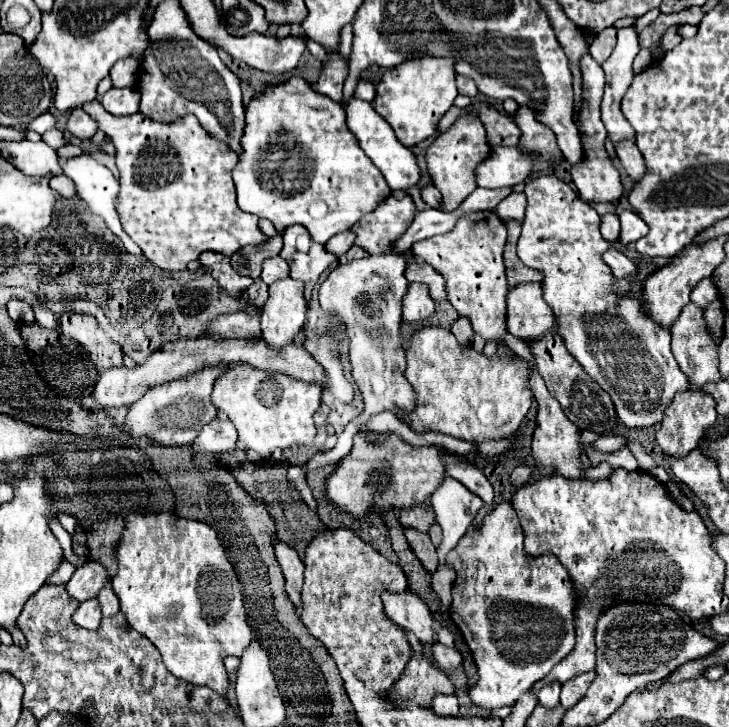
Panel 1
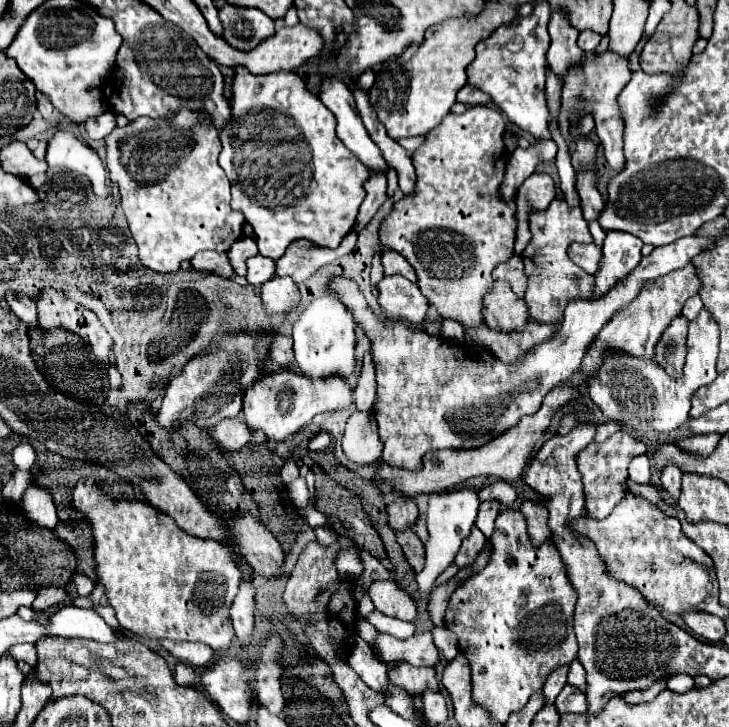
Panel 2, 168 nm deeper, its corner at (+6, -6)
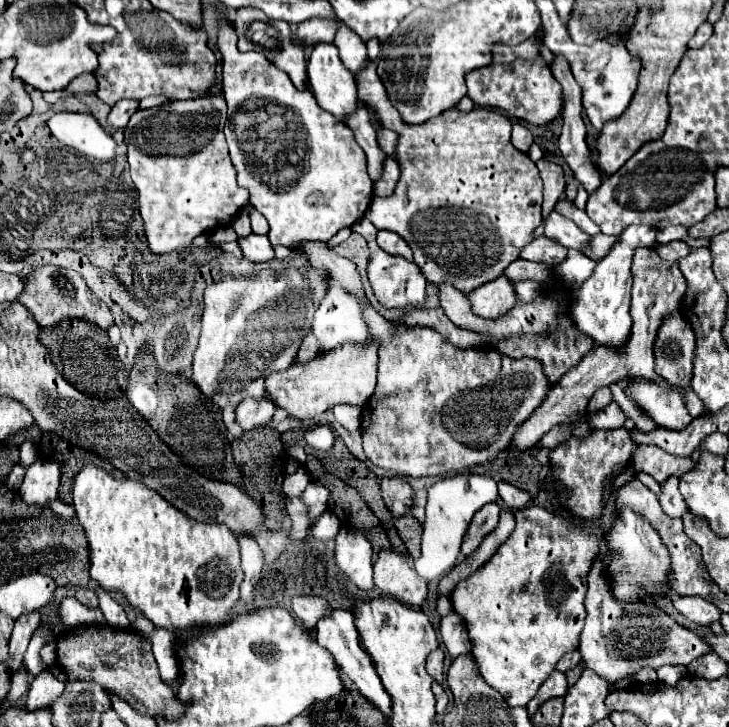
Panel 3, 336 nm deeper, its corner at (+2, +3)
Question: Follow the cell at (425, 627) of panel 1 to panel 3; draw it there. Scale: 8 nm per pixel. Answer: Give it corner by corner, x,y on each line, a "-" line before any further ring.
382,549
374,563
374,585
406,605
422,605
428,583
422,581
410,559
398,551

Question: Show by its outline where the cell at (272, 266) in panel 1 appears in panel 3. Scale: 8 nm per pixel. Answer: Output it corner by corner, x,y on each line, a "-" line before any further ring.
250,233
250,237
240,237
238,245
240,245
244,257
250,259
250,261
254,261
254,263
270,261
274,257
274,249
272,249
272,245
270,245
270,241
268,241
266,235

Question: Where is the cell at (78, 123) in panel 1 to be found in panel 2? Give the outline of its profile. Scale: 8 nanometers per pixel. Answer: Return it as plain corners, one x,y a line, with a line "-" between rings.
104,112
97,117
91,117
84,122
84,130
88,137
93,140
102,140
104,136
108,136
114,130
116,122
114,116
110,112

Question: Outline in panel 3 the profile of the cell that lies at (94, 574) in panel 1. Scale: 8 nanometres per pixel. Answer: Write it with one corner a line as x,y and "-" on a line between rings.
36,611
16,619
16,627
14,627
14,633
12,633
12,639
10,639
10,659
8,659
10,671
14,671
22,665
22,657
26,653
28,641
34,635
38,623
40,623
40,613
36,613

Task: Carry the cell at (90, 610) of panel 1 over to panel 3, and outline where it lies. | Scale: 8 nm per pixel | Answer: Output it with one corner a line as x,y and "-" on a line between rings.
68,597
60,603
60,623
64,623
66,627
78,627
78,625
92,625
92,623
100,623
104,625
106,619
102,615
100,609
90,609
86,605
82,605
80,601

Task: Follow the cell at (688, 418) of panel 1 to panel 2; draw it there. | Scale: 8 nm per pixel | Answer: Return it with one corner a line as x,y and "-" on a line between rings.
670,462
662,468
662,486
674,498
678,498
678,492
680,492
680,478
682,478
682,470
678,466
674,466
674,462

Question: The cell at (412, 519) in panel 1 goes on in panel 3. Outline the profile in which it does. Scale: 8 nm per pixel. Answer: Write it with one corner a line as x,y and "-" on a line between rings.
392,477
392,479
382,479
380,481
380,491
386,507
394,517
402,517
410,513
412,505
412,487
402,479
402,477

